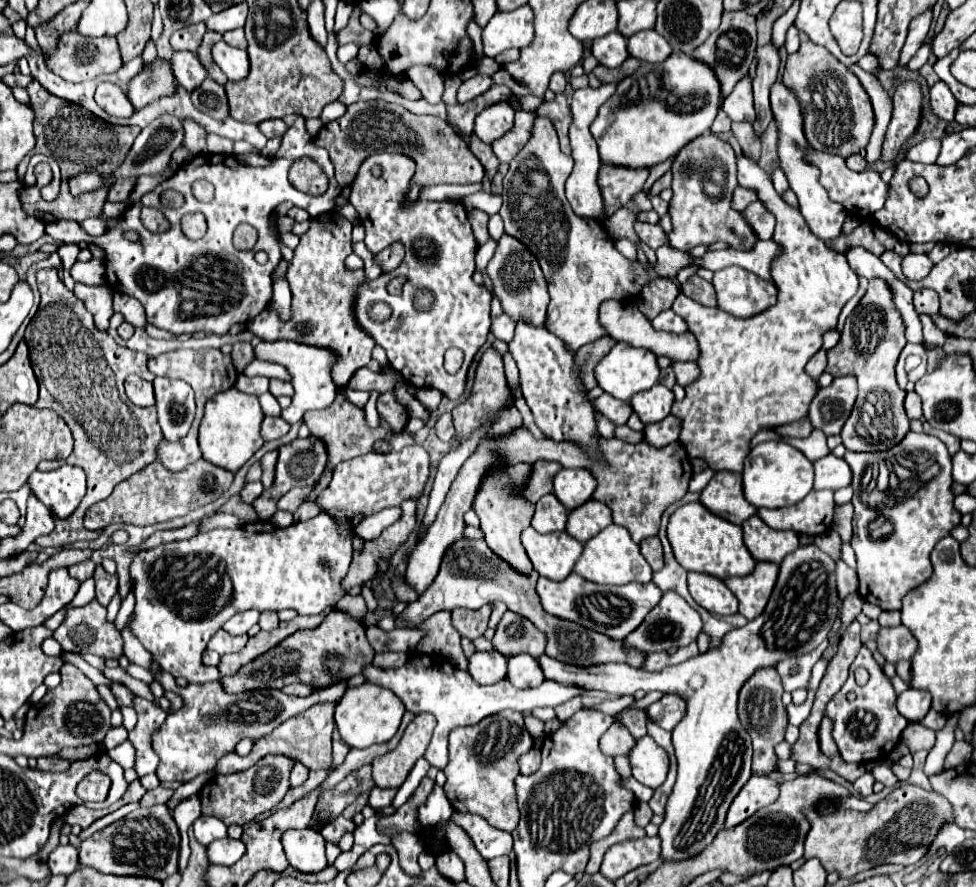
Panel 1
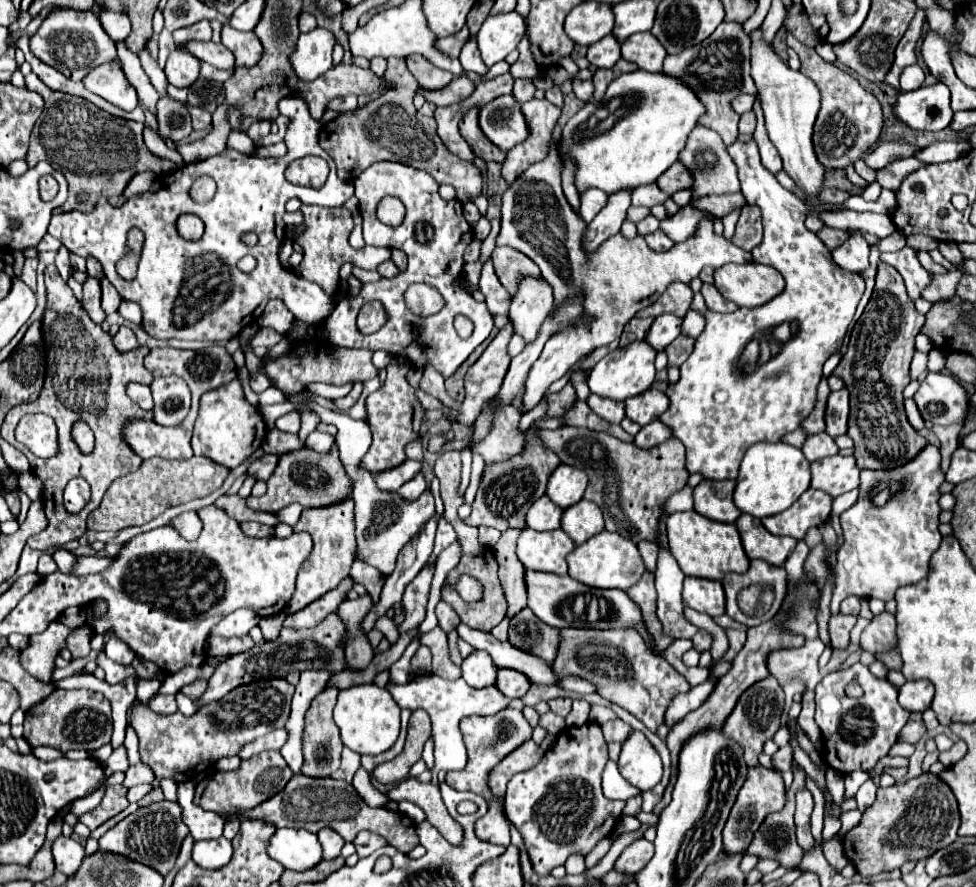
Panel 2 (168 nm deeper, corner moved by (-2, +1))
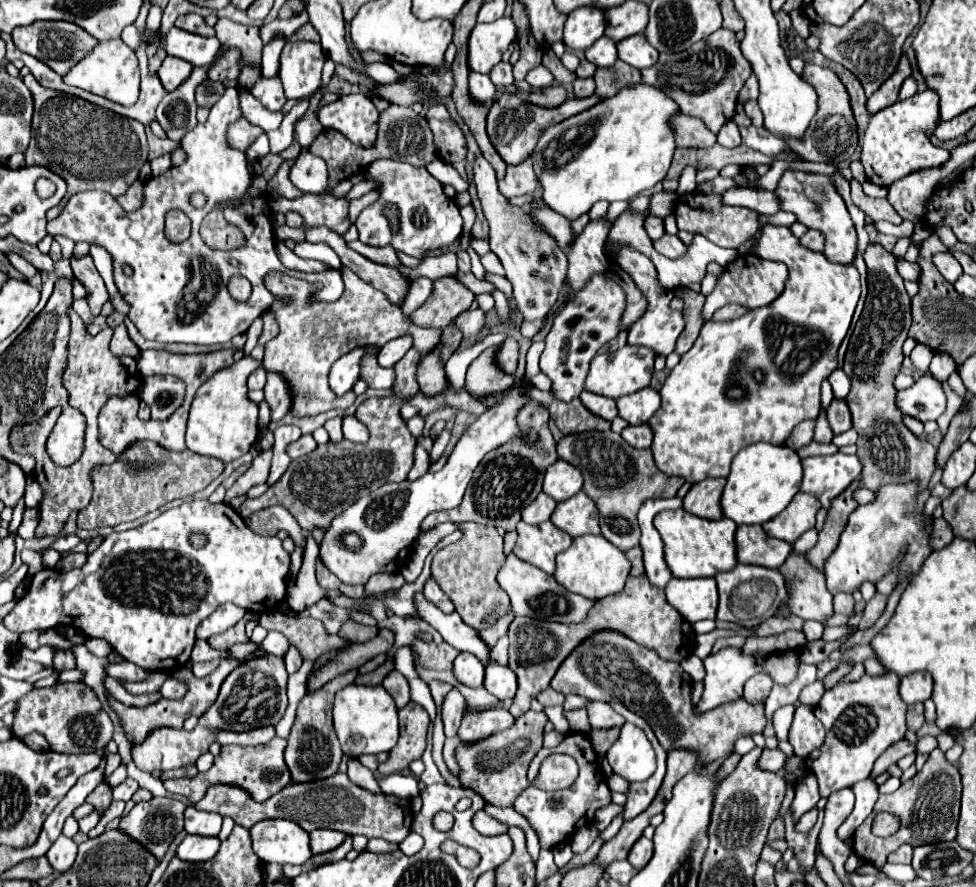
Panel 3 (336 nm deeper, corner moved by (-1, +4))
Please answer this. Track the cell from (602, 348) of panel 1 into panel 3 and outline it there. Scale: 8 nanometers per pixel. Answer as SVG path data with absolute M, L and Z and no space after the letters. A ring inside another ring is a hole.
M534 401L526 403L518 411L516 419L518 419L518 425L522 429L536 429L538 431L540 441L536 443L536 449L532 449L532 445L520 445L520 441L512 441L512 443L502 445L496 451L488 453L480 461L480 465L476 467L462 503L450 511L430 513L424 519L424 523L420 525L420 533L430 531L438 523L444 523L444 521L454 521L454 523L474 521L474 523L482 523L482 525L502 527L504 531L516 529L522 509L526 505L530 505L536 499L536 495L542 491L542 479L544 479L548 465L552 465L558 459L556 443L554 443L552 433L548 429L548 411L542 405L536 405Z

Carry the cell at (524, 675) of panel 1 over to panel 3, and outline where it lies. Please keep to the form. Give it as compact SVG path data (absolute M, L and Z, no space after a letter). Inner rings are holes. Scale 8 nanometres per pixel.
M488 665L484 675L484 687L488 693L498 697L500 701L512 699L516 693L516 675L510 667L504 665Z

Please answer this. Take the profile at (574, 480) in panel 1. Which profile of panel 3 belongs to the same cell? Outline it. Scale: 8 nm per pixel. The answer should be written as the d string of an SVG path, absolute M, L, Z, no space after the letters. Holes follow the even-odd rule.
M558 459L546 469L544 493L554 497L554 501L570 499L580 489L582 489L582 473L574 465Z

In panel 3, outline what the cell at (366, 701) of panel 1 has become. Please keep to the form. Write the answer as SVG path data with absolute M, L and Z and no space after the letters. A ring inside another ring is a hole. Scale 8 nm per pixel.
M346 685L336 693L334 709L332 709L334 729L338 735L338 741L342 743L342 751L352 757L360 757L364 753L382 753L390 751L398 741L398 715L394 699L388 695L388 691L380 687L368 687L368 685Z

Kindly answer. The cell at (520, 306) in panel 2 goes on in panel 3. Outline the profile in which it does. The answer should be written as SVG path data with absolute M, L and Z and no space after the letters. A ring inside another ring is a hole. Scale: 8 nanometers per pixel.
M478 155L474 161L474 183L478 189L478 199L482 203L484 217L490 227L490 251L500 259L506 269L506 279L514 287L514 299L526 321L544 317L548 309L556 303L562 281L566 277L568 259L566 251L558 247L556 239L542 229L528 209L510 205L510 201L498 191L496 175L492 165Z

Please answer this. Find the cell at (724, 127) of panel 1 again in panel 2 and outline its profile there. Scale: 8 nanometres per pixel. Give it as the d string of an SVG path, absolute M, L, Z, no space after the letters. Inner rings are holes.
M721 22L719 28L701 44L665 58L663 70L681 76L685 84L697 90L697 96L707 106L707 114L701 118L701 126L715 130L727 146L737 140L739 114L731 108L731 100L741 92L757 92L751 78L751 36L743 30L741 22Z

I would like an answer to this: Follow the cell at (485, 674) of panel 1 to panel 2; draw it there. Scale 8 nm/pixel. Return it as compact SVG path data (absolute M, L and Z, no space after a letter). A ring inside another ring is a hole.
M473 650L461 664L463 680L473 688L485 688L497 682L499 666L483 650Z

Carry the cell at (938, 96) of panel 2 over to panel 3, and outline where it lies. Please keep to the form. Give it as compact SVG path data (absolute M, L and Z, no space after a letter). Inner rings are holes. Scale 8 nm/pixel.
M930 89L924 93L916 93L914 97L906 101L898 101L896 105L890 105L888 109L872 115L862 141L862 165L866 171L868 181L890 187L894 181L932 167L942 167L950 153L942 147L936 147L928 139L928 131L934 131L938 125L938 97Z

